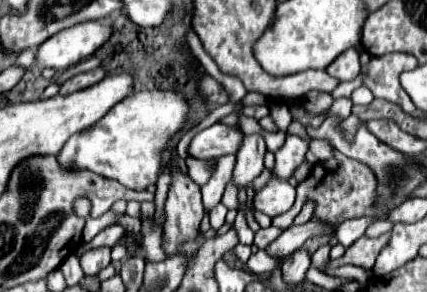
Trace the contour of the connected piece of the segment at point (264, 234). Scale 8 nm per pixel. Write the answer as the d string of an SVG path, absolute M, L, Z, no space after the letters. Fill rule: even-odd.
M267 227L267 229L259 229L257 233L255 233L255 245L259 247L259 249L265 249L271 241L275 241L275 237L279 237L279 229L277 227Z

